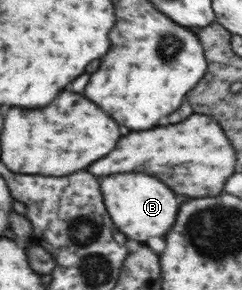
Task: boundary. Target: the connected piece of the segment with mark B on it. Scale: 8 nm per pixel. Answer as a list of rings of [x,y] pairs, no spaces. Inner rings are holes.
[[[118,173],[114,177],[102,177],[98,181],[102,181],[102,193],[106,193],[105,209],[110,209],[110,217],[114,217],[114,225],[118,225],[118,229],[122,229],[126,237],[136,241],[146,241],[148,237],[164,237],[168,233],[178,211],[178,201],[164,183],[142,173]]]

